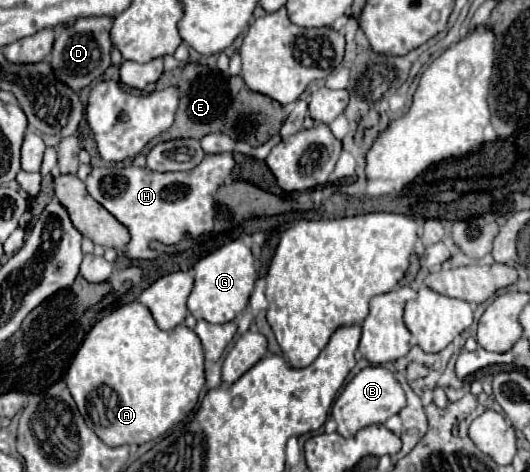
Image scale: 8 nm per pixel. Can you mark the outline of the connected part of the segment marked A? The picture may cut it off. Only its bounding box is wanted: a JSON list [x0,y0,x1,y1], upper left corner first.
[66,301,206,445]

